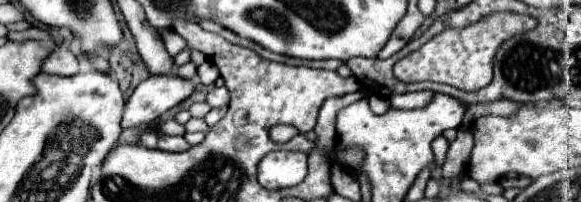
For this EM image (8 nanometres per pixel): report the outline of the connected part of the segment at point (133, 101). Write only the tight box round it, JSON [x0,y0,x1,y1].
[121,75,197,127]

